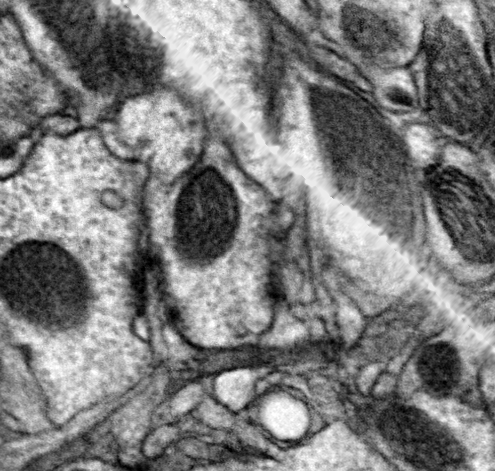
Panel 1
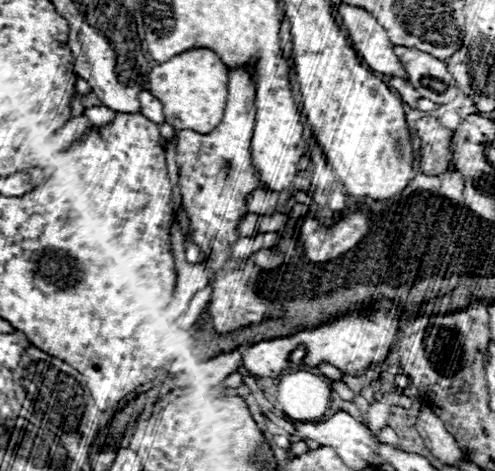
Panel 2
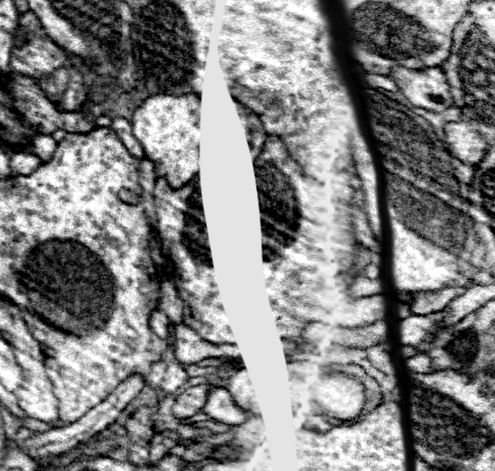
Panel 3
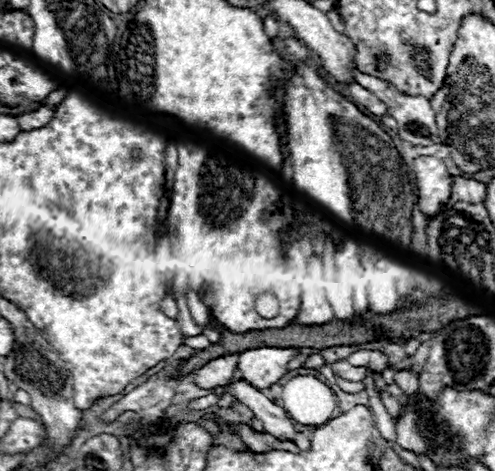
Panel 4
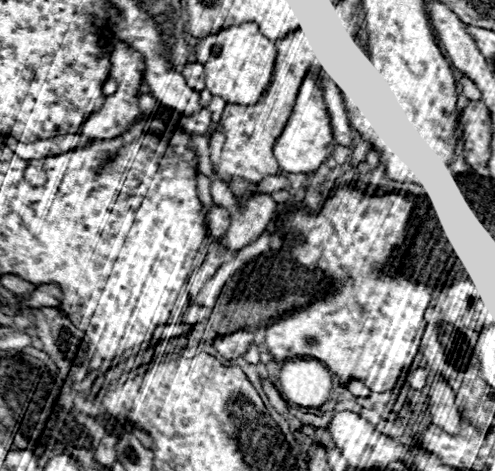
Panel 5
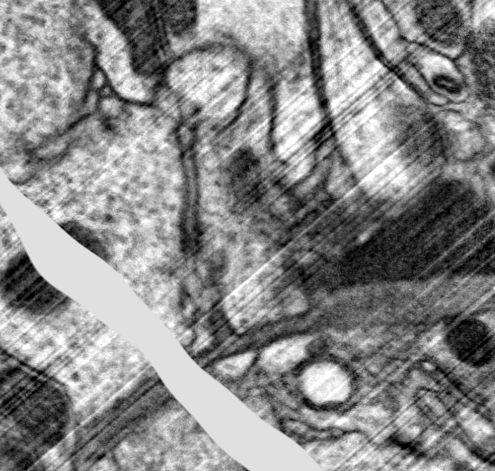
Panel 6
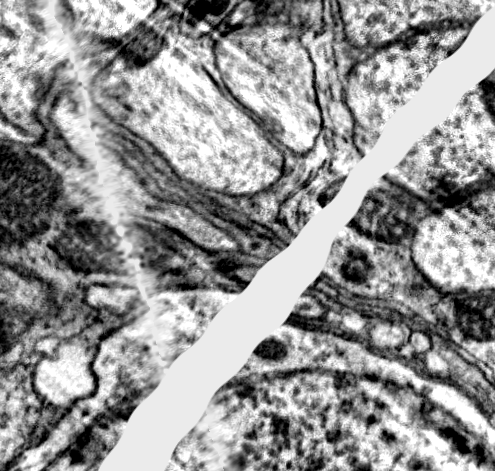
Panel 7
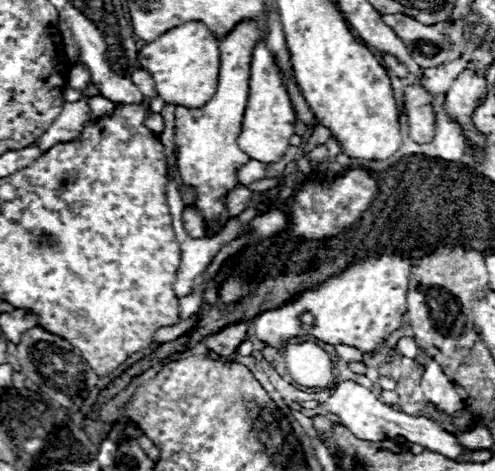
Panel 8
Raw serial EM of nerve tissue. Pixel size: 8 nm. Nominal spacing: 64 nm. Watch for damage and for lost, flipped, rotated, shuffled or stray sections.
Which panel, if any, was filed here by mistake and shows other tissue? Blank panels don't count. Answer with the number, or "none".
7

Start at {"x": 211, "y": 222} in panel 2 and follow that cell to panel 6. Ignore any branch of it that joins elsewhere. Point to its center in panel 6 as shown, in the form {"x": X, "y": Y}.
{"x": 238, "y": 178}

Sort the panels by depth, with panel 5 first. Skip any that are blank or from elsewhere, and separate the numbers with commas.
5, 8, 2, 6, 4, 1, 3

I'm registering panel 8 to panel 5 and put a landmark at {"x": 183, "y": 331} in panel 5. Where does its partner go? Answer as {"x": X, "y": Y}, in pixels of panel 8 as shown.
{"x": 172, "y": 330}

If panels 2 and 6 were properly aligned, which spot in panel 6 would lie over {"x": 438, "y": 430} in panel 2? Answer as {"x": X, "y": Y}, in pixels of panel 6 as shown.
{"x": 470, "y": 410}

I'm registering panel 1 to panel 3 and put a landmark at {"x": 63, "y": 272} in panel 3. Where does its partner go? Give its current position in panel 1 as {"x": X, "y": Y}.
{"x": 42, "y": 275}

